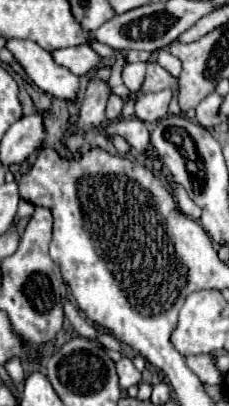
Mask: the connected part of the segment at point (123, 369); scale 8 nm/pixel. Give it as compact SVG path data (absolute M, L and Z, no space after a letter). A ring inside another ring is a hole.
M123 357L121 361L117 361L117 375L119 375L119 383L123 389L129 389L131 385L141 383L141 371L135 369L135 365L129 357Z

